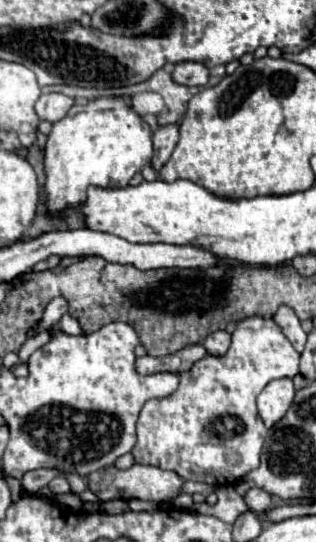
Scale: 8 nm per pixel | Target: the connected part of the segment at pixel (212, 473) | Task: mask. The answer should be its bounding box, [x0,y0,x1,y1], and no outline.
[133,316,299,486]

